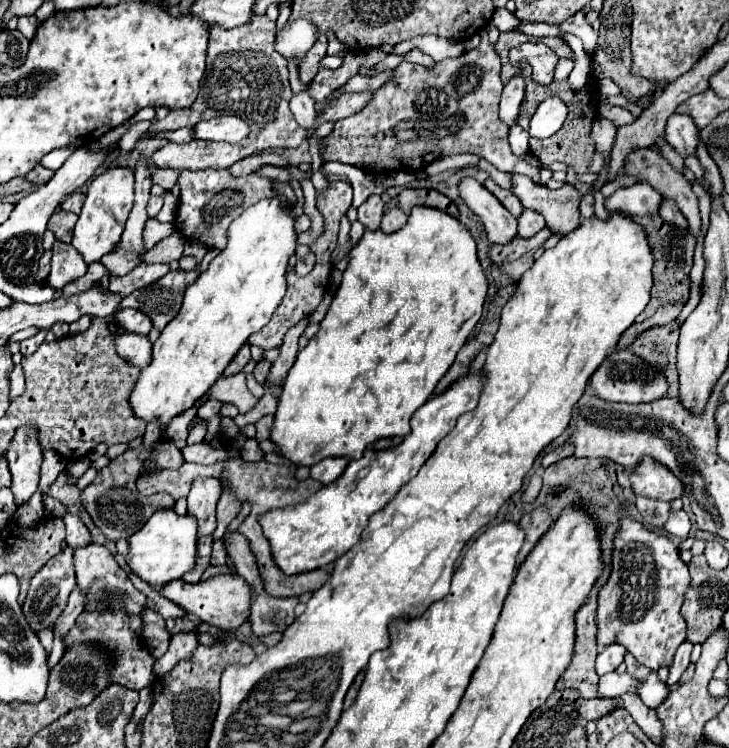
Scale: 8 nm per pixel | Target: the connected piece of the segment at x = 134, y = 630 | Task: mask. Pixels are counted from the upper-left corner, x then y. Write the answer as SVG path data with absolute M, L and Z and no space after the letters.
M95 612L82 613L76 620L75 628L69 632L69 640L67 646L73 642L101 642L105 646L109 646L111 652L115 652L117 660L113 664L113 682L123 684L127 688L133 690L141 690L145 686L151 684L153 680L153 664L155 658L149 654L147 646L143 646L143 638L141 638L141 616L125 616L123 612L107 612L107 614L99 614Z

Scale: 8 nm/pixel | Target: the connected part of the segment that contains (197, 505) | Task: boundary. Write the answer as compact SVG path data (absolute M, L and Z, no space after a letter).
M197 478L187 496L187 512L197 516L199 536L211 534L217 526L215 504L221 496L221 482L217 478Z

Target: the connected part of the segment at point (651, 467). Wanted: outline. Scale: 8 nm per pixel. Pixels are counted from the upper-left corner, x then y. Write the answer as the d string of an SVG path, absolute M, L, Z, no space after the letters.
M641 460L641 464L635 468L635 474L637 478L633 478L633 490L639 496L671 502L683 494L683 484L655 460Z

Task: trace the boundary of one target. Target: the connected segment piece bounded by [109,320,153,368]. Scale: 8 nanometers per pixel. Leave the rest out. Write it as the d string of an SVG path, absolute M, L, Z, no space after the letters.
M109 320L109 328L117 340L117 352L121 352L121 356L137 366L137 368L145 368L151 364L151 342L147 336L141 336L141 334L125 334L125 332L119 332L113 324L113 320Z

